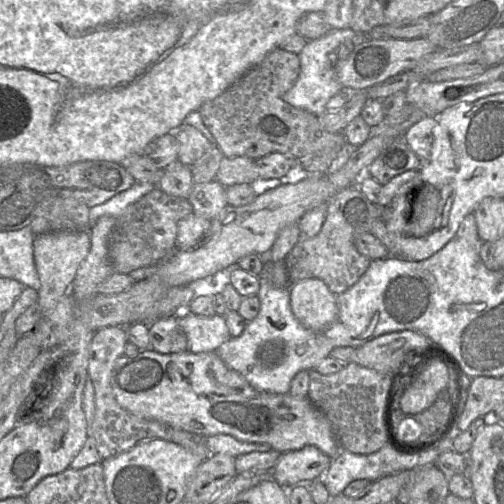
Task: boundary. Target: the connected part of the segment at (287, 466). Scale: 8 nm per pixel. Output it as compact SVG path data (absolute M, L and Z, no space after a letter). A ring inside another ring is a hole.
M315 446L282 453L272 472L273 480L284 489L310 484L324 477L332 459Z

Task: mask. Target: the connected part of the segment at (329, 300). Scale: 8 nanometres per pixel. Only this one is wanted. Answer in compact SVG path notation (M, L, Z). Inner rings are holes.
M304 279L291 285L289 291L292 312L305 328L321 331L338 318L336 295L322 280Z

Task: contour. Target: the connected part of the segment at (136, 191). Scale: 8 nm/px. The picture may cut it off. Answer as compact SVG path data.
M135 182L129 189L113 196L108 201L90 208L89 221L90 229L97 220L105 215L118 218L125 213L127 208L137 202L141 197L148 194L156 185L145 182Z

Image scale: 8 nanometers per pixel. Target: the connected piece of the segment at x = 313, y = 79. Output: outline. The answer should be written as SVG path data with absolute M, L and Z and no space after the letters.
M351 29L331 30L324 36L307 40L307 43L298 54L300 59L300 73L292 88L283 95L283 99L293 107L305 110L315 116L326 113L328 101L344 89L335 72L334 65L337 61L336 51L341 43L352 40L356 35Z

